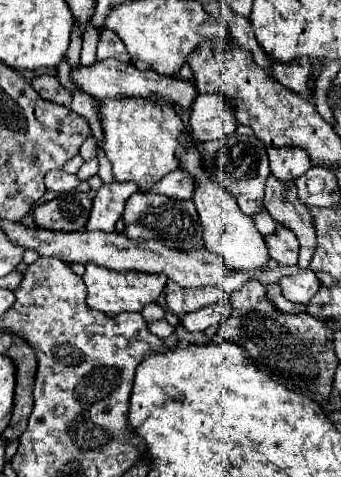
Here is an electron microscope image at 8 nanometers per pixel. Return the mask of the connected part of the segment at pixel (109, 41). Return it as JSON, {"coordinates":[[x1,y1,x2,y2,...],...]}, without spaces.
{"coordinates":[[103,30,101,38,99,38,99,46,97,46,97,60,105,60,109,56,115,60,121,60,121,62,129,62,129,52,125,50,125,46,117,38,117,34,111,30]]}

